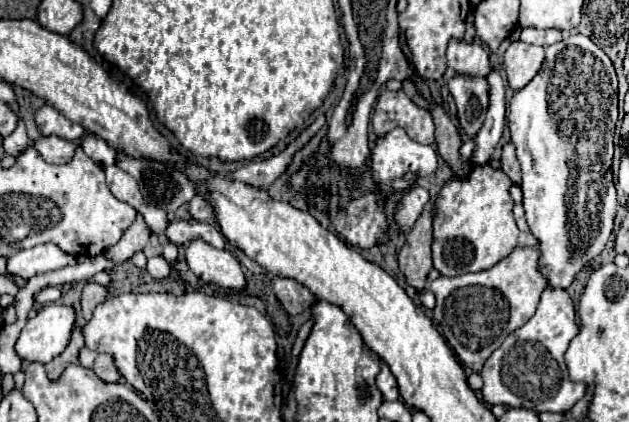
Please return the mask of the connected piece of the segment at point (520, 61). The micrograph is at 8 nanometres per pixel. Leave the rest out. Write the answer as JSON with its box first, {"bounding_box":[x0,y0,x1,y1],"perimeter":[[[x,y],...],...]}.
{"bounding_box":[503,41,545,91],"perimeter":[[[513,41],[505,51],[505,61],[503,61],[509,87],[513,91],[523,89],[537,75],[543,59],[545,59],[543,47],[527,45],[523,41]]]}

